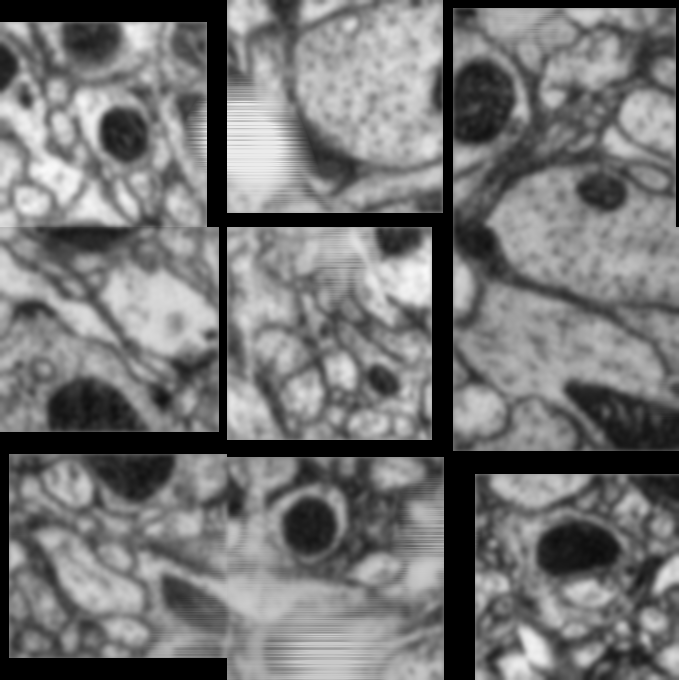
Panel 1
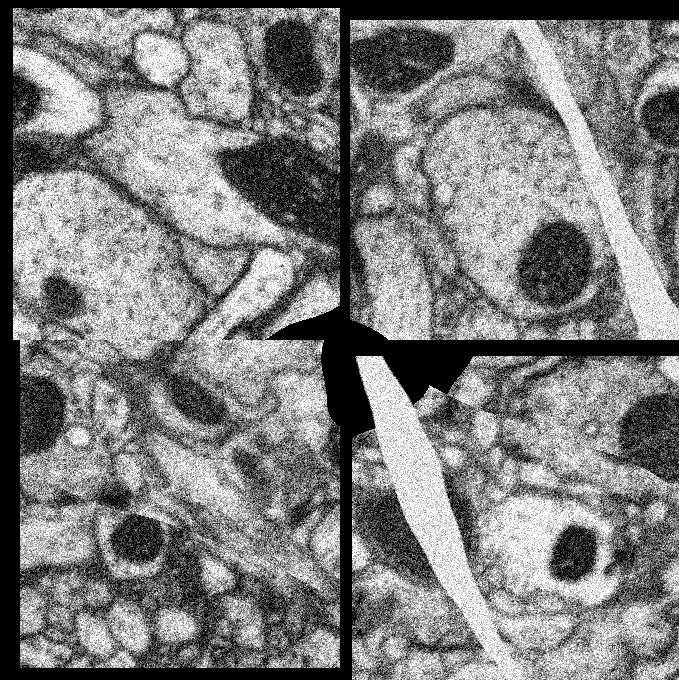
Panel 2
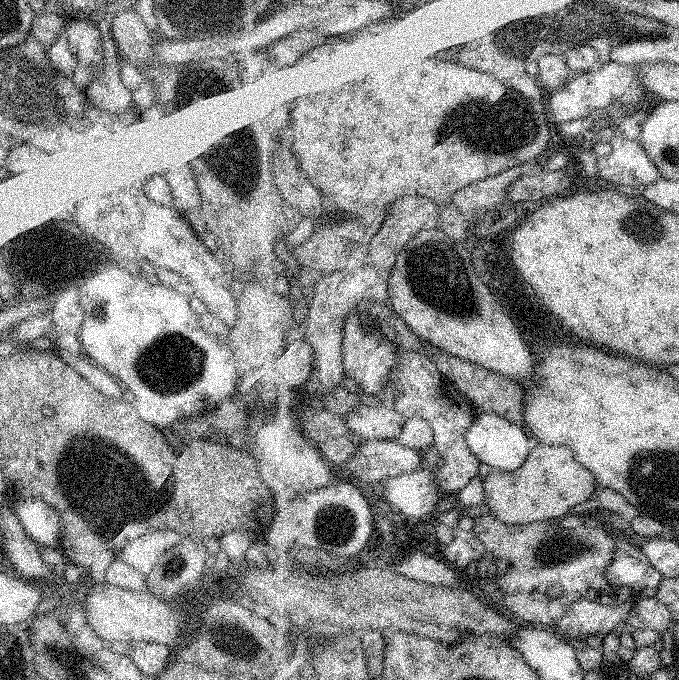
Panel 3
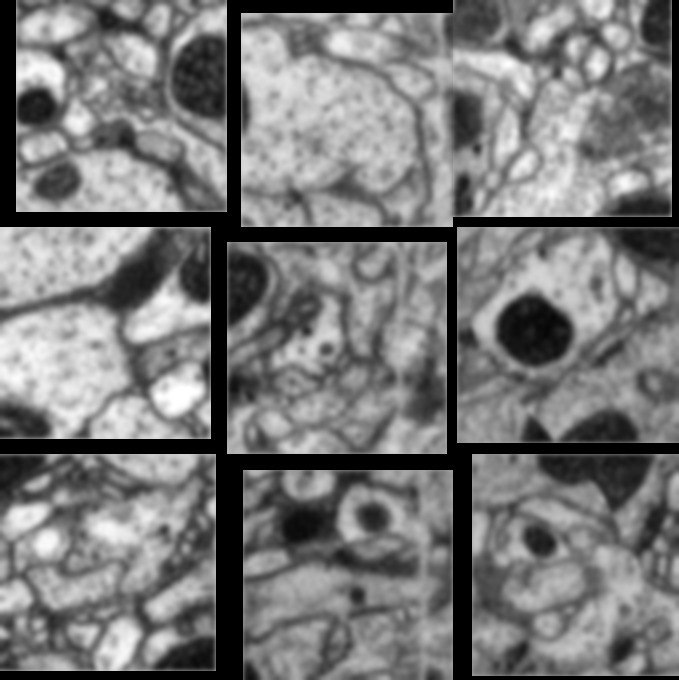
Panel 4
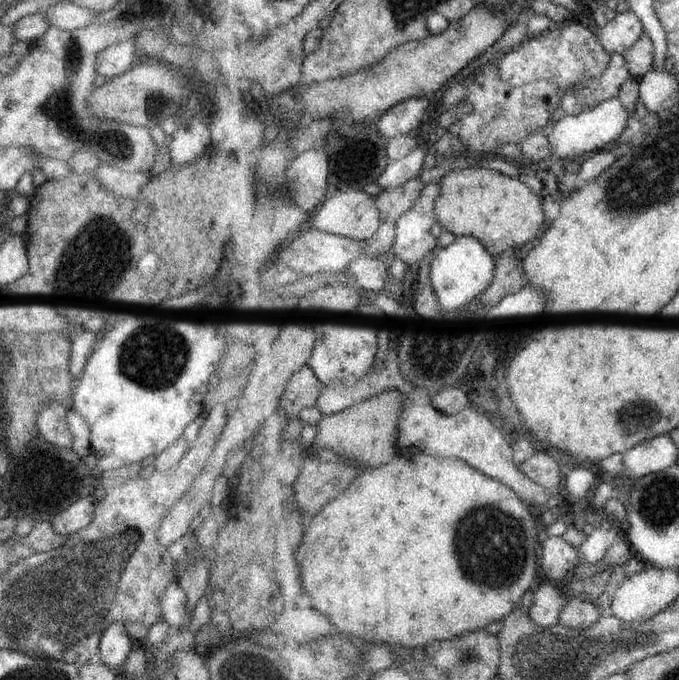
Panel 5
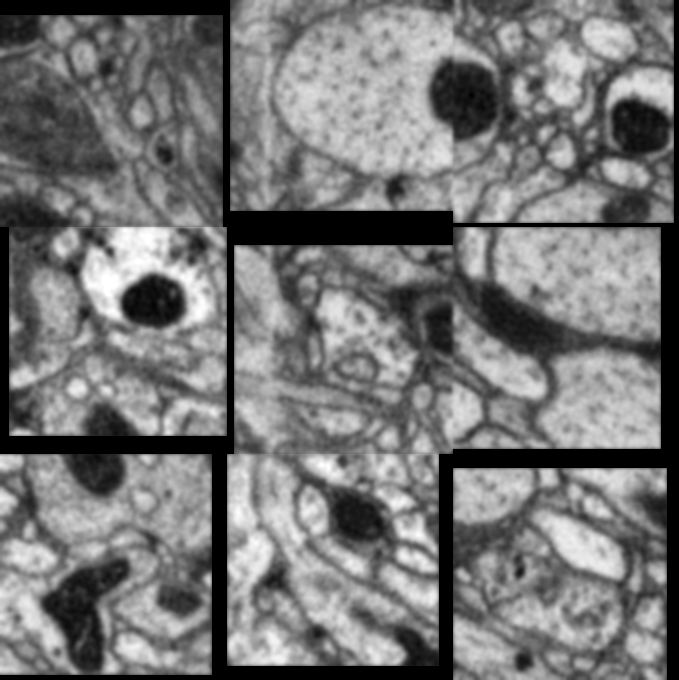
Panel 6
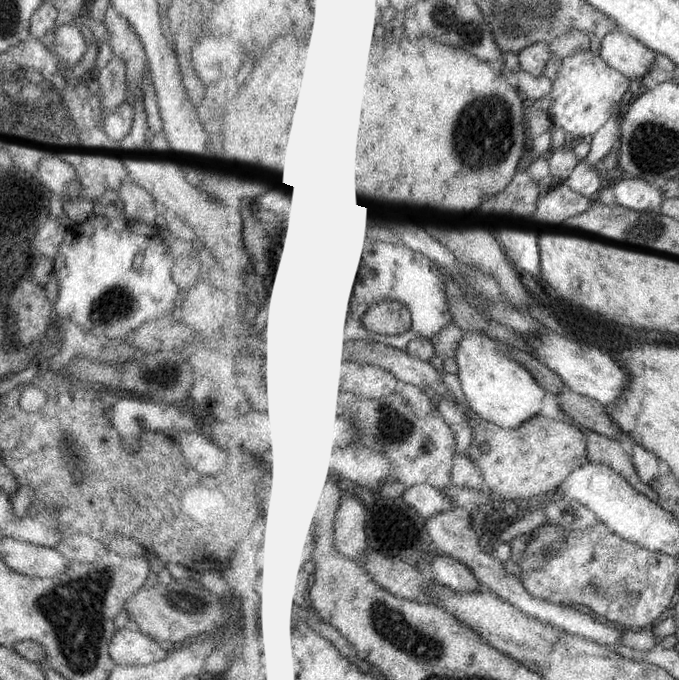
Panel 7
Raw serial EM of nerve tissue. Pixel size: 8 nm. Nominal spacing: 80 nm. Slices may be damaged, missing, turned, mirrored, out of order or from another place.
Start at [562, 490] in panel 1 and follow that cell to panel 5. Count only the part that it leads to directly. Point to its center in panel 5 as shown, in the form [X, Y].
[504, 213]

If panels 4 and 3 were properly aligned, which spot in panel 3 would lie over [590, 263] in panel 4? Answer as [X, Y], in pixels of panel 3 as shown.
[107, 294]

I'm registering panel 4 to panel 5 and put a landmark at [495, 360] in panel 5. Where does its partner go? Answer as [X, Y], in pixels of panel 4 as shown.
[161, 248]

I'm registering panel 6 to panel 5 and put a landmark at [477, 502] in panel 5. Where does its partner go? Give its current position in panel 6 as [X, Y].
[454, 145]

